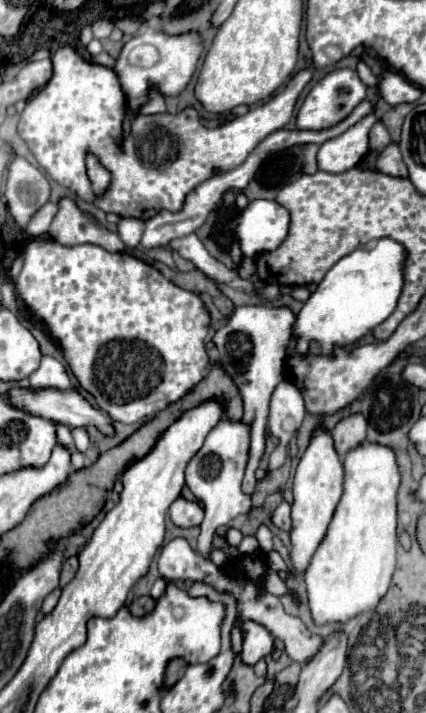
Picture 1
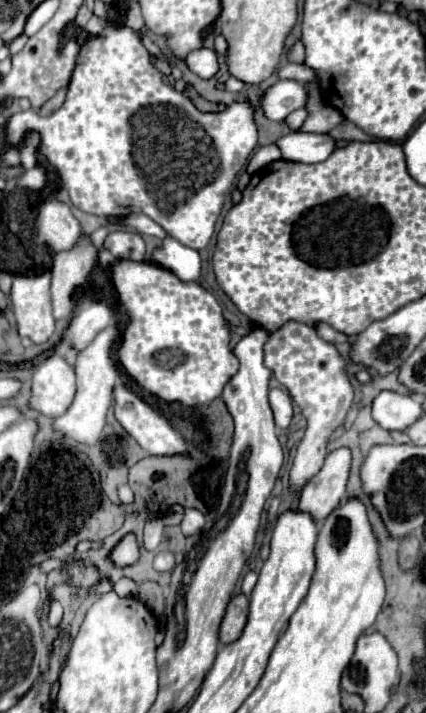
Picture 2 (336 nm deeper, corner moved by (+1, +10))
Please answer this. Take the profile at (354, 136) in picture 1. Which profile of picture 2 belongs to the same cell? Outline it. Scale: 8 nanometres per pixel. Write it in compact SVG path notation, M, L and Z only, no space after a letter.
M291 132L277 140L281 154L285 160L303 162L303 164L319 164L327 160L337 142L329 134L305 134L305 132Z

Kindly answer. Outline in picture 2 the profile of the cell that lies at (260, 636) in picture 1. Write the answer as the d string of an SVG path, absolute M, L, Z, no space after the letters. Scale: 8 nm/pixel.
M243 594L231 598L219 632L219 640L223 644L235 642L243 634L243 628L247 624L247 614L249 614L249 600Z

